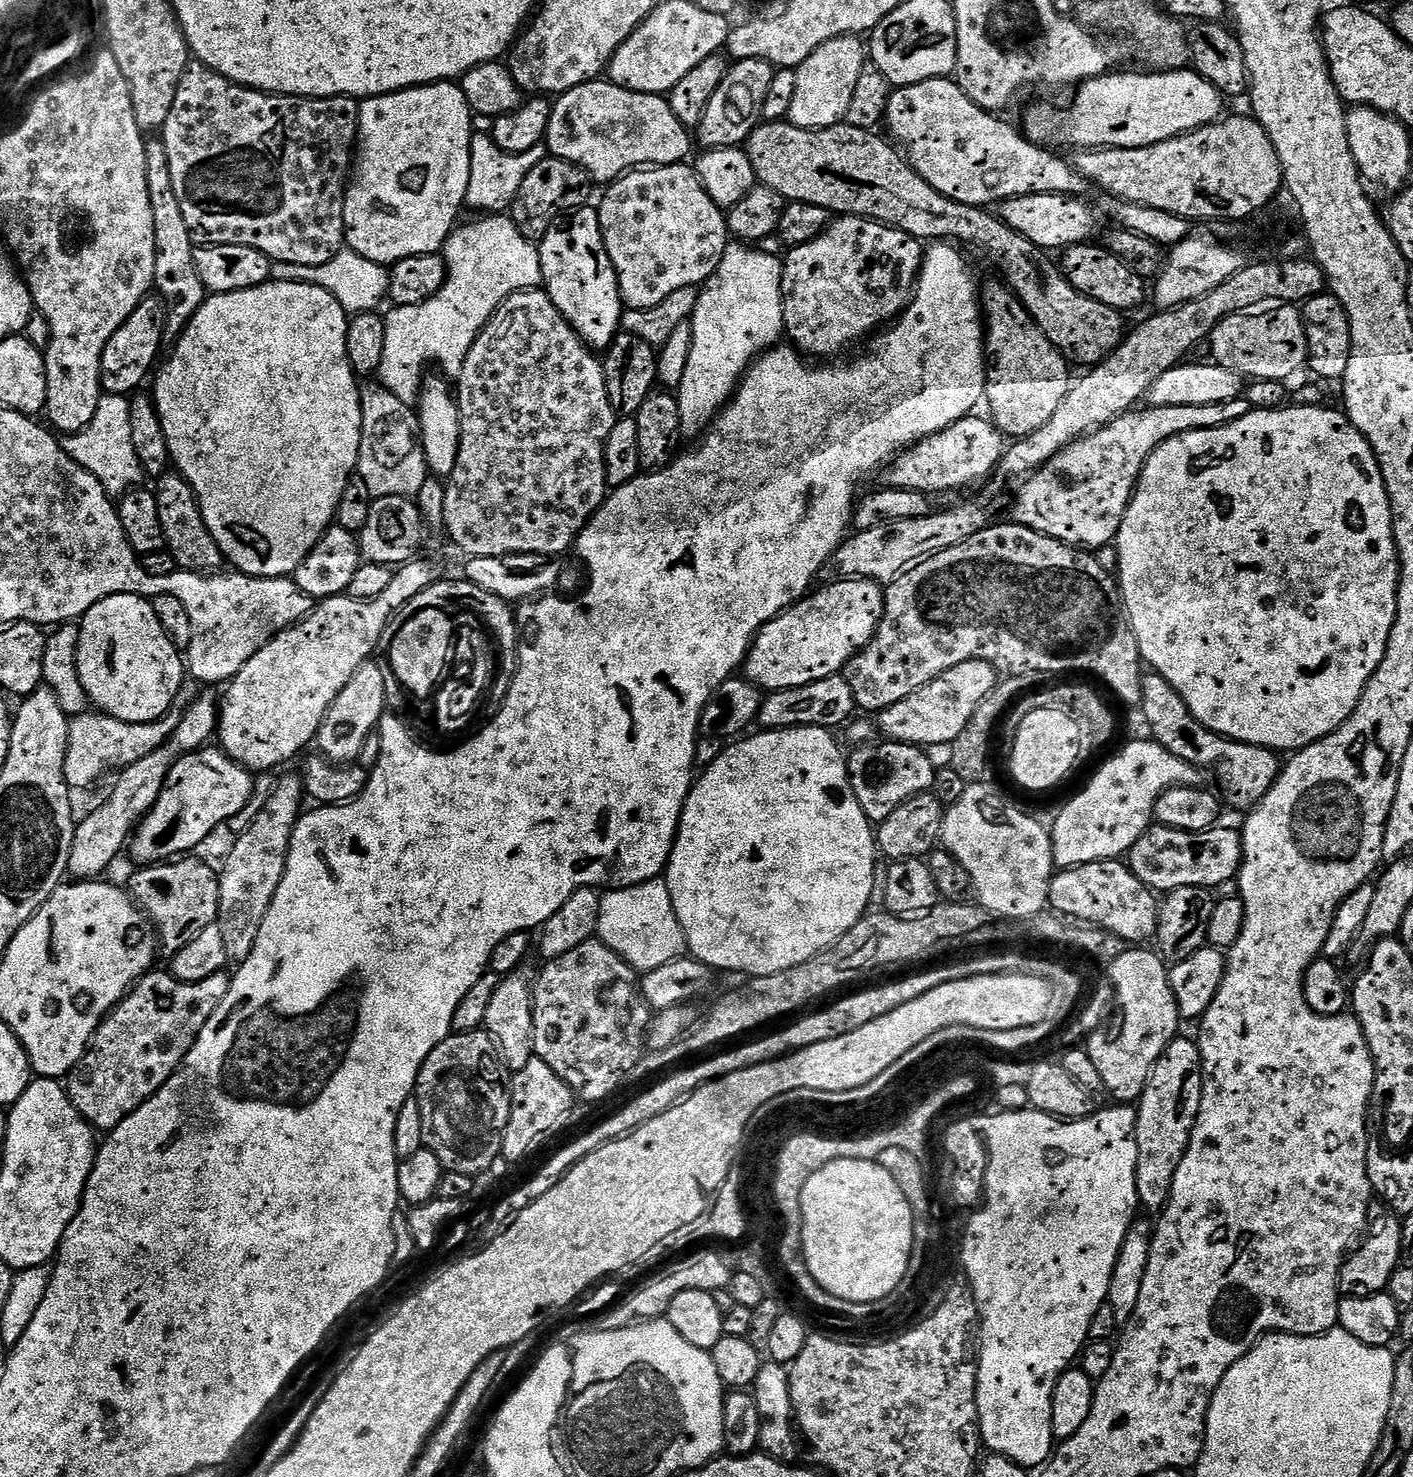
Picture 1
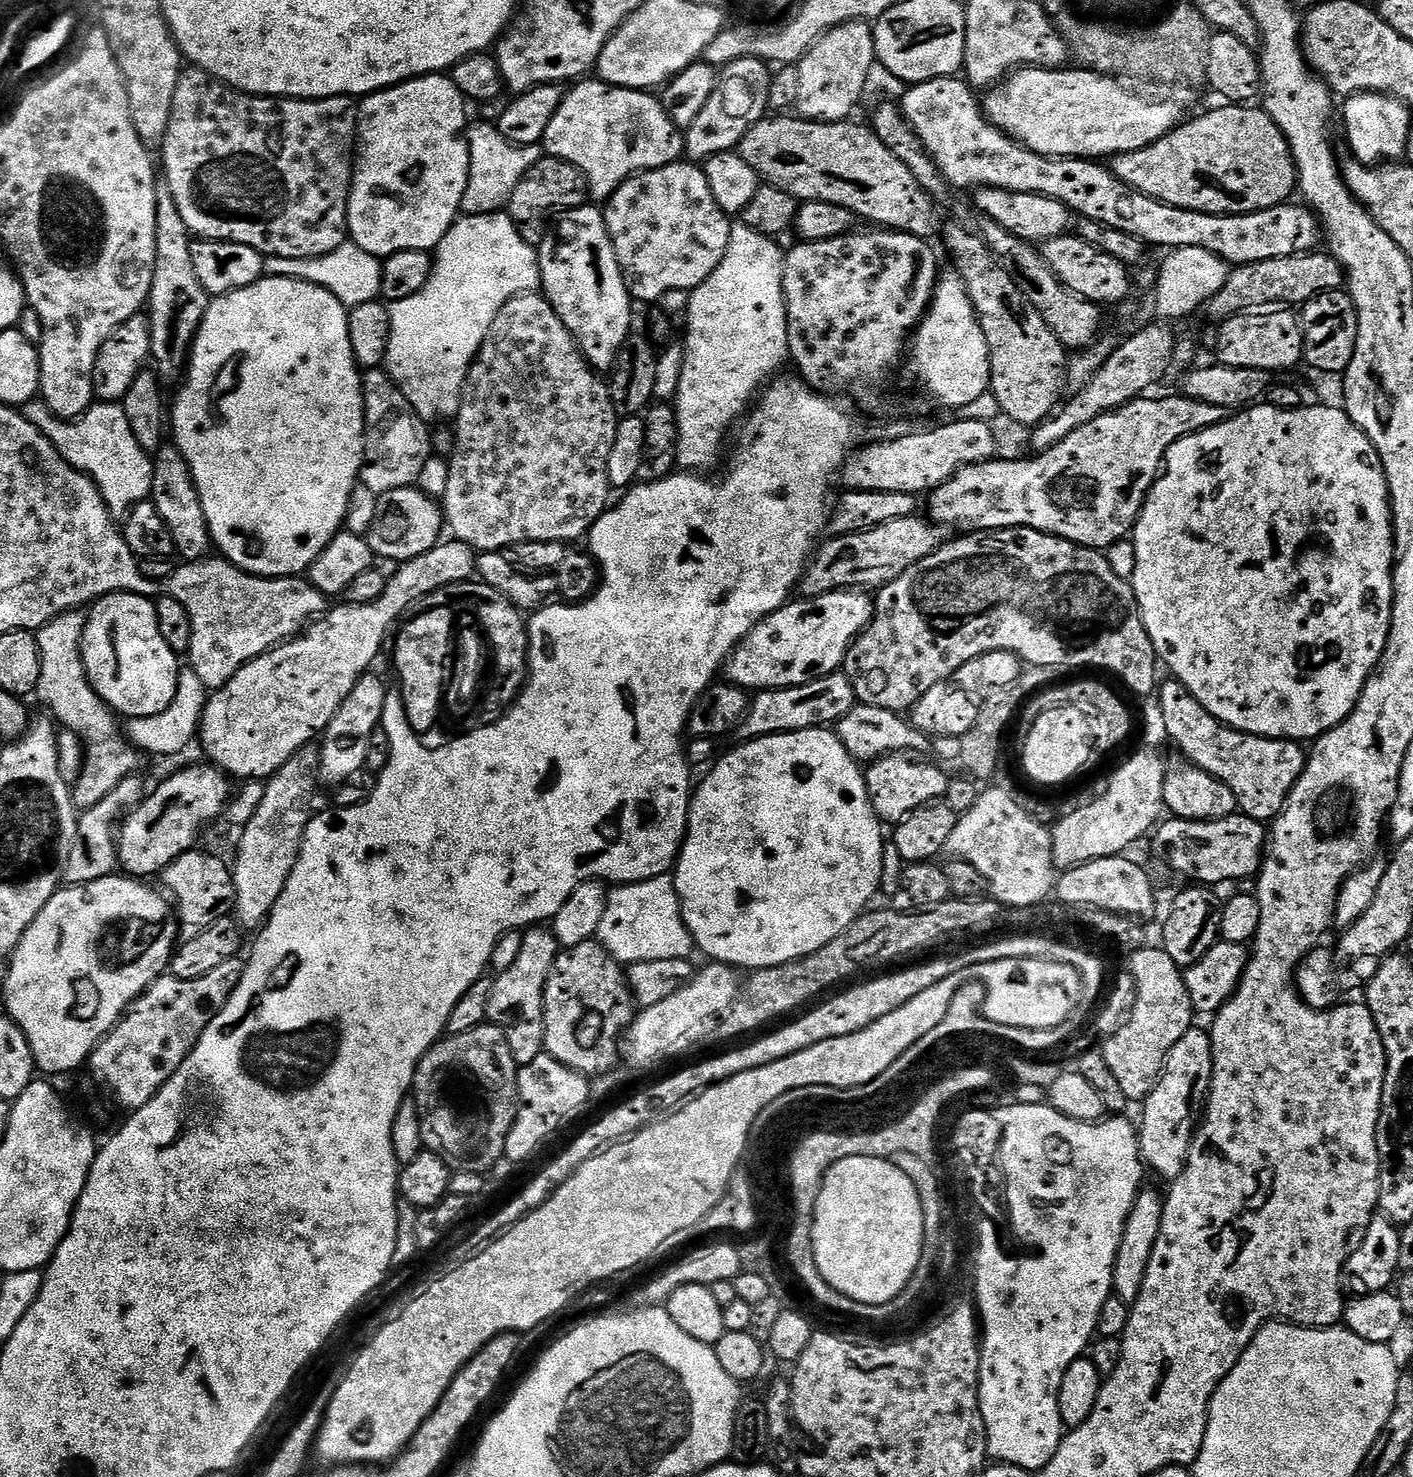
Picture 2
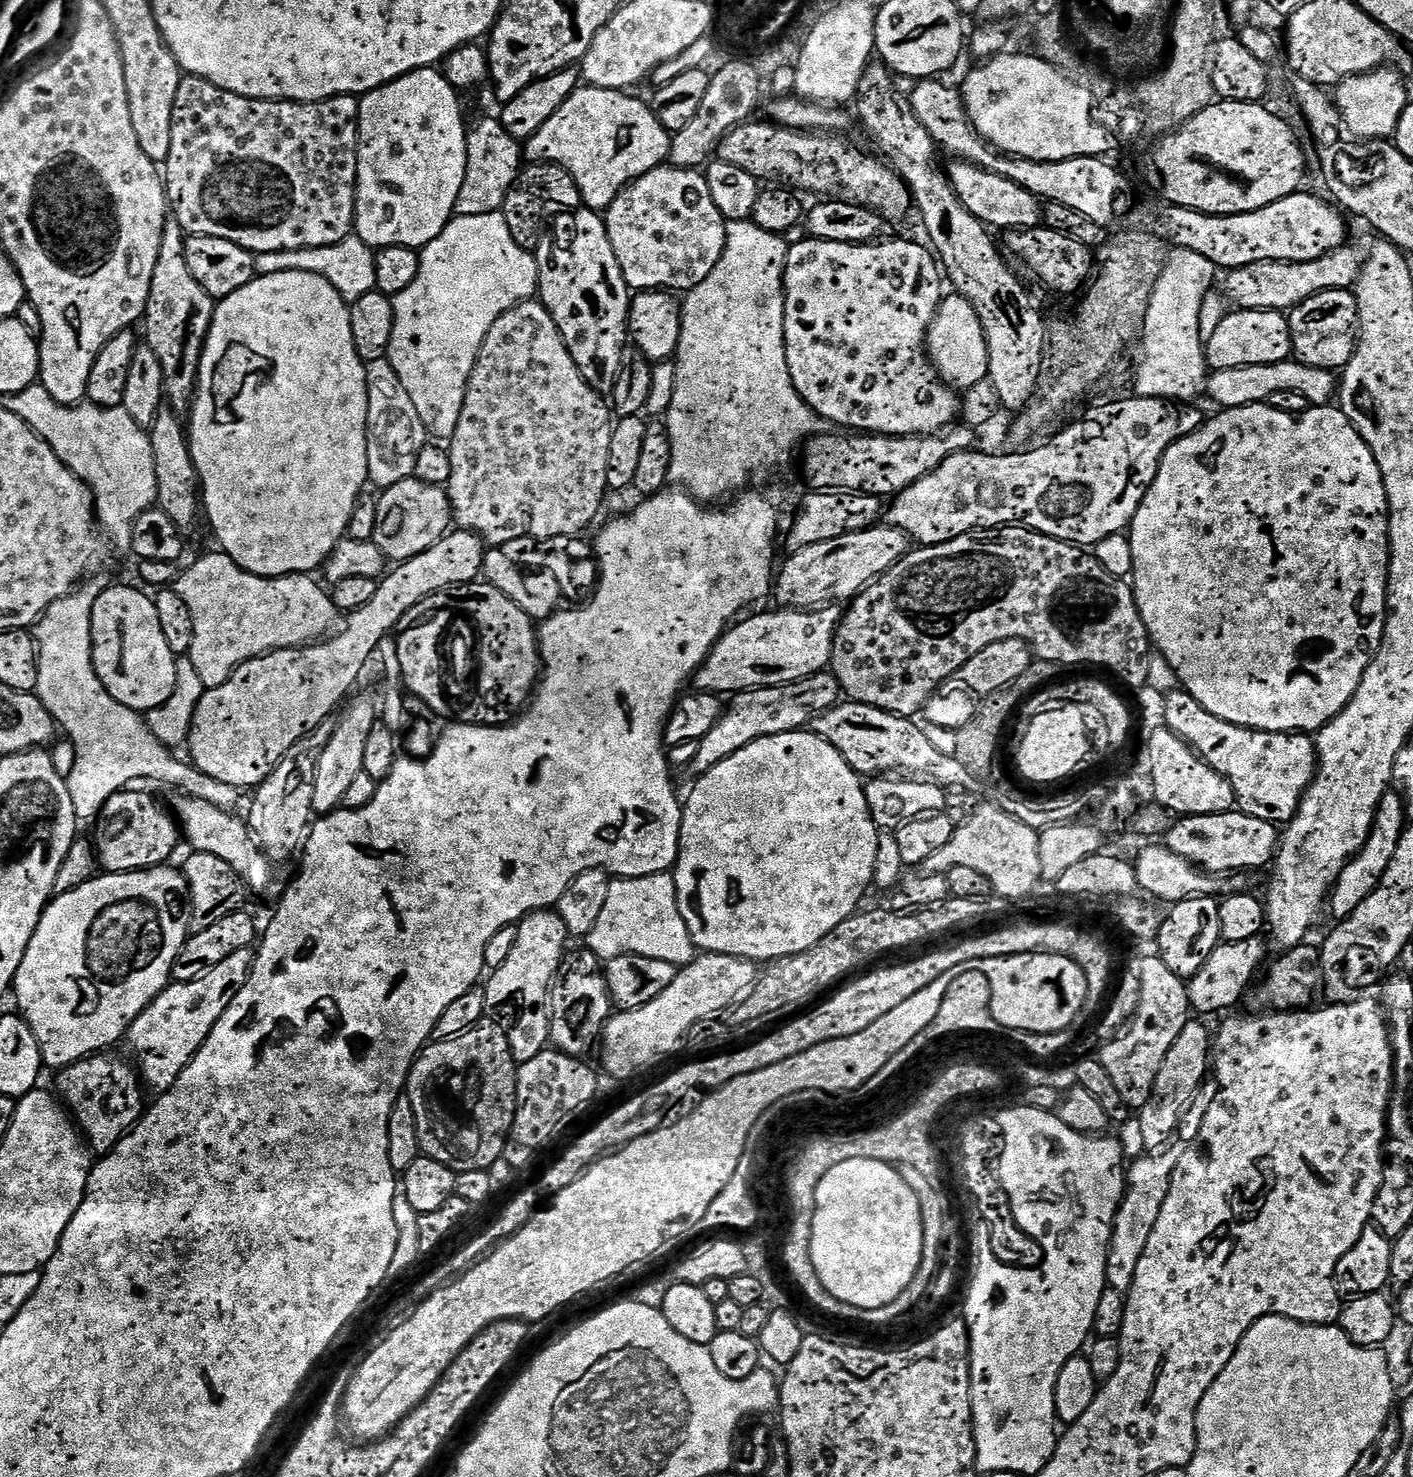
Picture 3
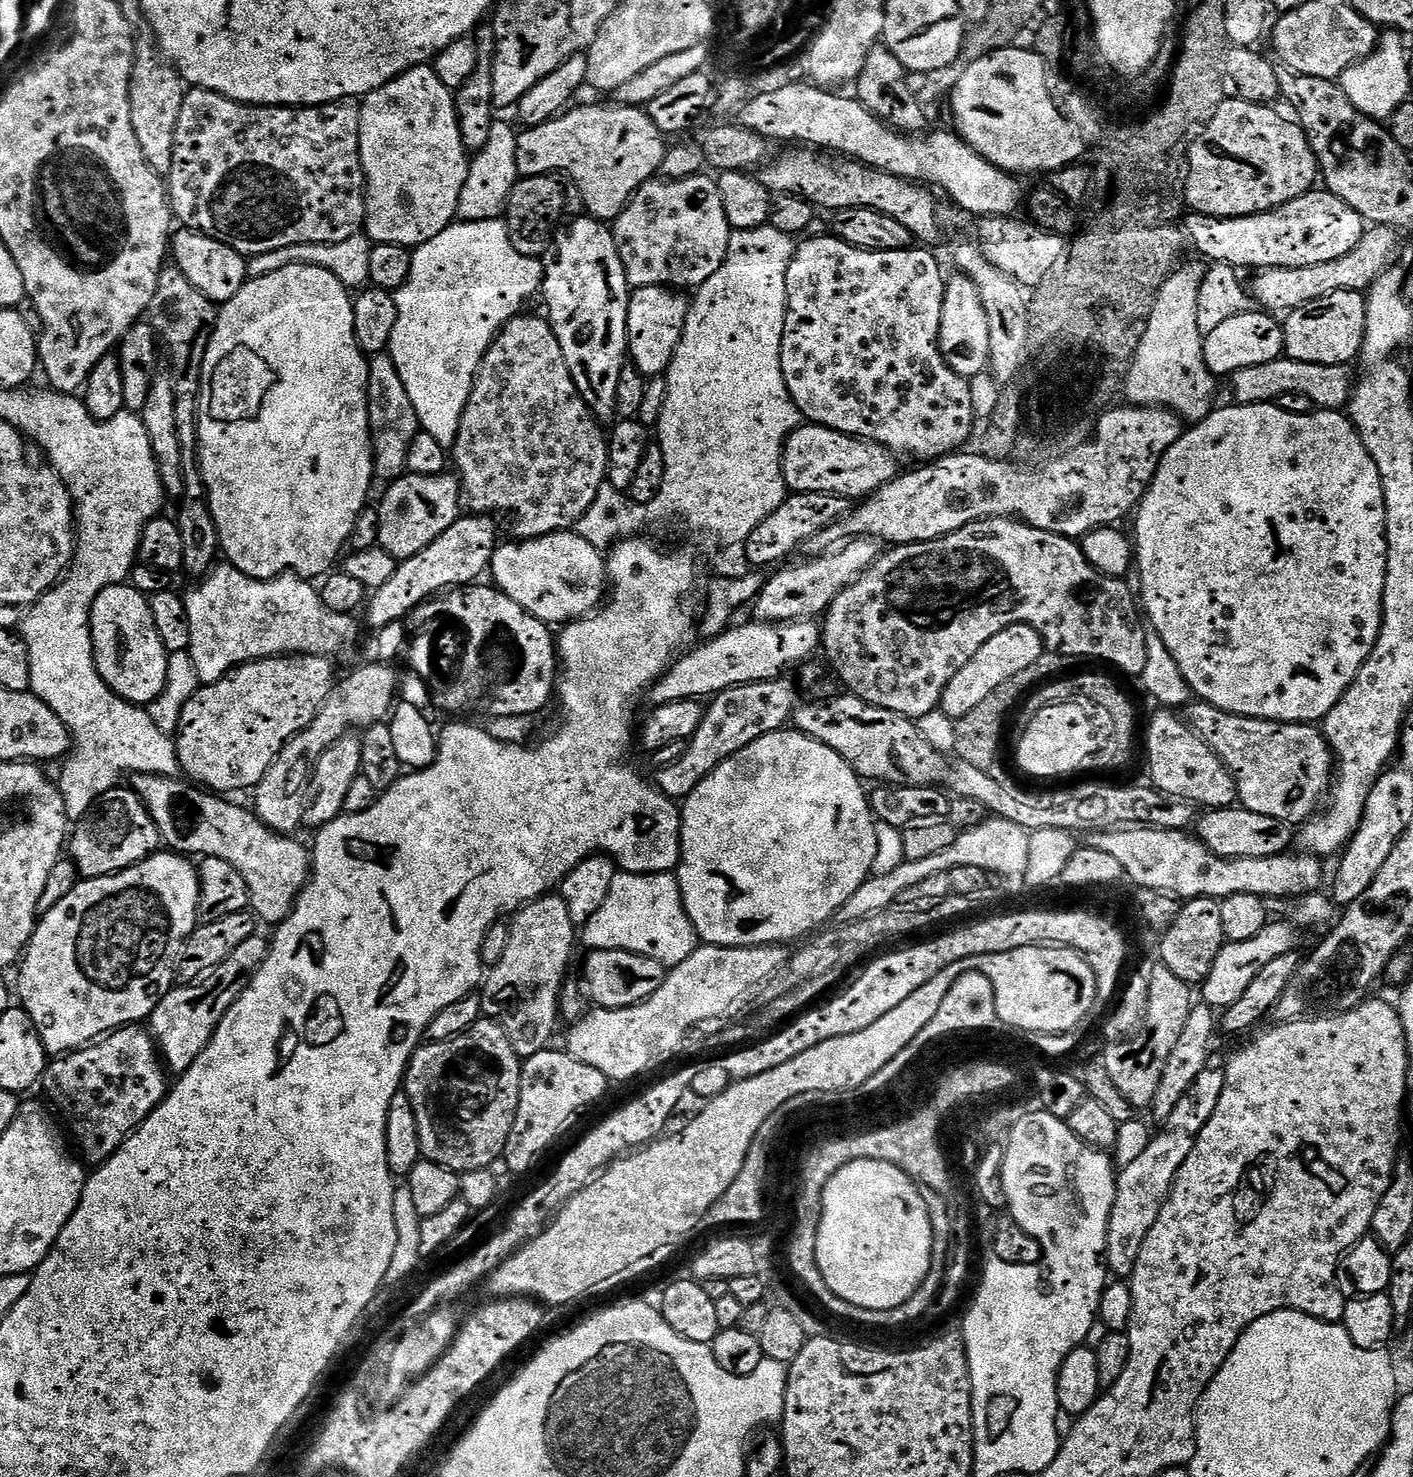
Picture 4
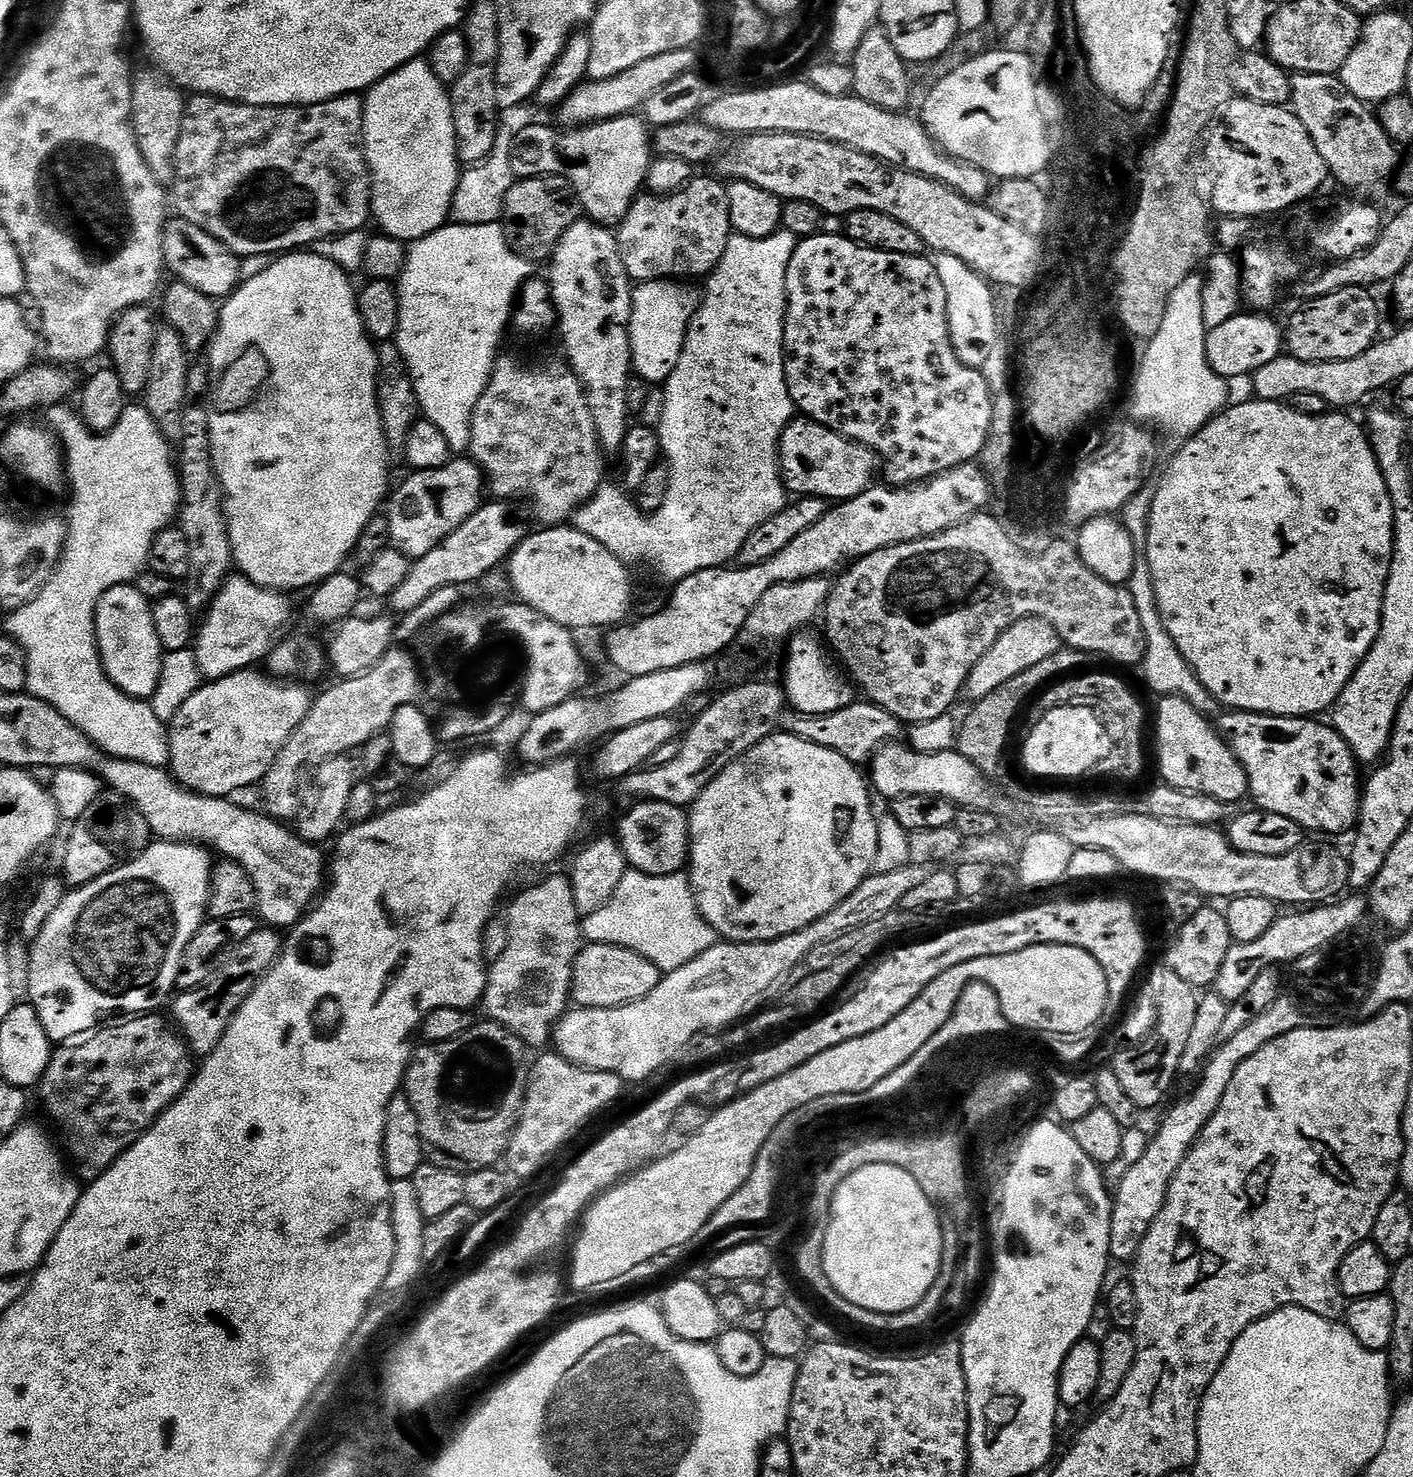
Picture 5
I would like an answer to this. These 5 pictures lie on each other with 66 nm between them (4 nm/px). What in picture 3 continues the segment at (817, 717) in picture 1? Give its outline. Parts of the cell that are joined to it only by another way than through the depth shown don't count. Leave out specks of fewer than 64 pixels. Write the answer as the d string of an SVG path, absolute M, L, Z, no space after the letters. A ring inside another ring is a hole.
M830 670L793 684L737 692L727 701L724 713L718 718L714 730L710 730L710 734L706 734L706 738L695 745L696 753L691 753L687 771L692 771L696 778L705 776L711 768L718 766L718 762L730 758L730 754L742 750L742 746L750 746L750 742L758 738L807 729L816 717L835 708L841 700L840 683Z

